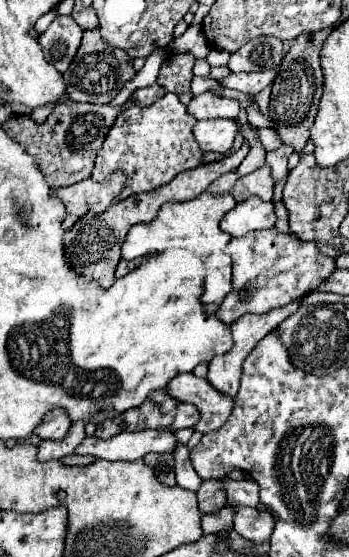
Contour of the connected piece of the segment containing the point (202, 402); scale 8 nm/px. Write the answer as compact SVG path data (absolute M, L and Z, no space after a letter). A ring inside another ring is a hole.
M192 372L186 376L176 376L170 382L170 394L176 400L194 404L200 410L200 422L194 426L196 432L208 434L218 430L234 410L234 398L218 392L206 378L198 378Z

